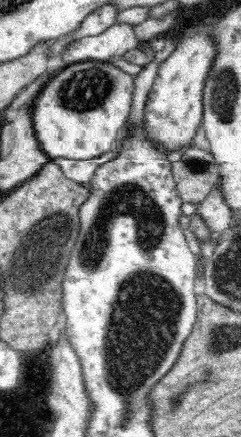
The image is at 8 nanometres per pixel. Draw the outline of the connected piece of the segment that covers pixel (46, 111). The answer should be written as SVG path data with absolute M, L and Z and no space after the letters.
M87 60L86 62L77 62L75 64L65 66L59 73L54 73L50 76L47 82L47 87L40 91L39 95L33 101L34 111L33 111L33 124L36 132L37 140L39 141L40 148L52 159L62 157L63 159L94 159L94 157L99 157L102 153L110 152L115 148L119 139L121 139L121 133L123 133L123 127L125 127L126 121L129 118L134 93L134 76L122 71L120 68L113 66L109 61L95 61Z

